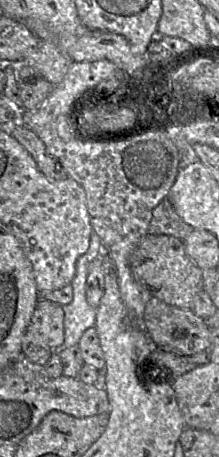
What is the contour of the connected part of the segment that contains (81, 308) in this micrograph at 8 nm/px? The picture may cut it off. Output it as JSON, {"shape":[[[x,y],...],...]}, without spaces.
{"shape":[[[93,231],[87,252],[81,255],[76,263],[75,276],[71,282],[73,298],[69,304],[63,305],[64,341],[53,349],[53,353],[77,345],[83,333],[95,326],[97,308],[90,306],[86,300],[86,281],[89,264],[102,254],[102,242]]]}

